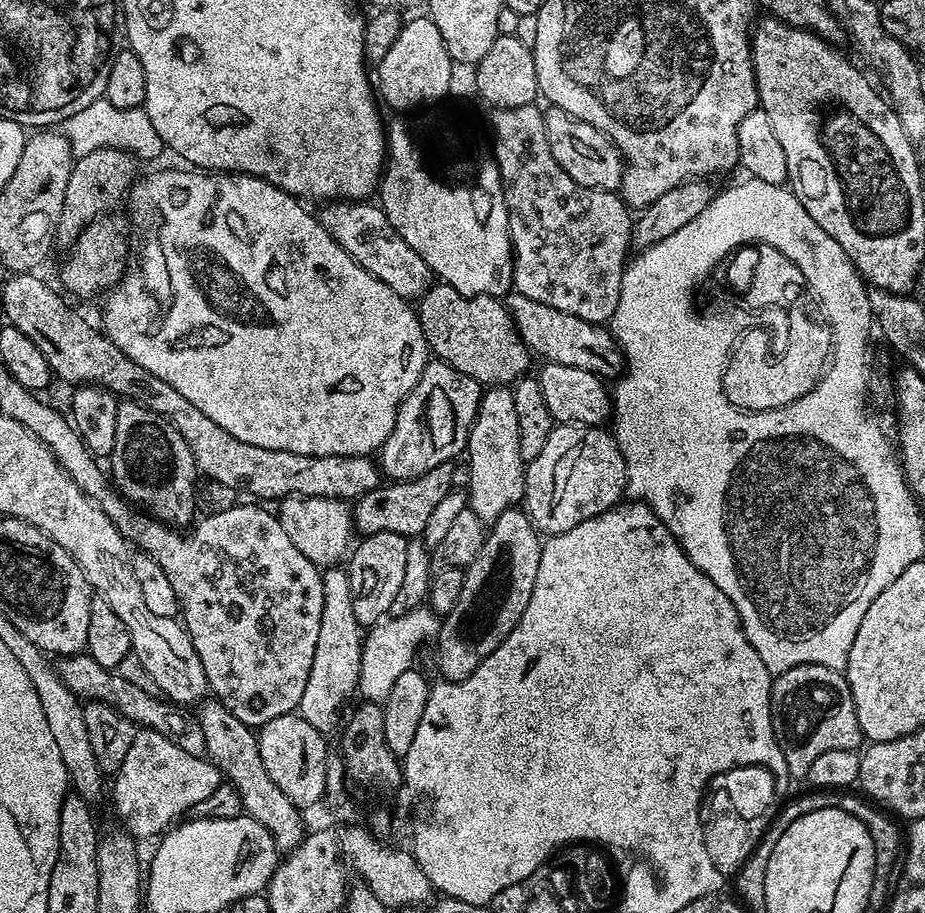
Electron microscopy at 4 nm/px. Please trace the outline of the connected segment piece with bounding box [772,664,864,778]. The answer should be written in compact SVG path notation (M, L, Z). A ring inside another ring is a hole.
M803 664L797 668L791 668L779 673L772 682L772 725L776 731L776 741L781 748L788 745L788 711L806 710L806 706L814 704L816 700L826 700L828 708L826 714L818 712L818 720L828 718L828 724L816 724L816 732L810 734L814 738L814 748L798 748L798 750L784 750L786 766L789 777L807 777L810 765L814 763L814 758L819 758L821 754L826 754L826 750L856 750L861 747L864 735L858 726L858 714L854 706L852 691L848 685L848 677L843 671L817 664ZM834 700L834 708L832 702ZM838 700L838 704L836 704Z

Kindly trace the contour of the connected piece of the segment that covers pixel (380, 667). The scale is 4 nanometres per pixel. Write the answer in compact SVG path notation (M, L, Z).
M426 604L416 606L400 616L390 616L373 625L365 635L361 654L361 673L359 674L359 693L370 702L382 702L389 696L394 681L413 667L414 658L422 642L439 635L441 617Z

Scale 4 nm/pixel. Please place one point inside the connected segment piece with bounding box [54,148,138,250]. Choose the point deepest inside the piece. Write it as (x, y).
(96, 180)

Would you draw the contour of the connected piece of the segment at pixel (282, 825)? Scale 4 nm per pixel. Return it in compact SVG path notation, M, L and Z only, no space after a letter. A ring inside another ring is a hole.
M215 698L205 699L199 708L198 719L206 738L207 759L220 769L225 781L235 786L241 796L243 811L266 826L277 849L284 854L291 852L304 841L306 835L304 820L300 817L303 815L301 809L290 802L290 798L286 798L278 786L274 786L274 778L266 774L256 741L257 733L247 724L238 722L238 718L234 718L234 714L230 714L230 710L226 710L226 706L222 706Z

